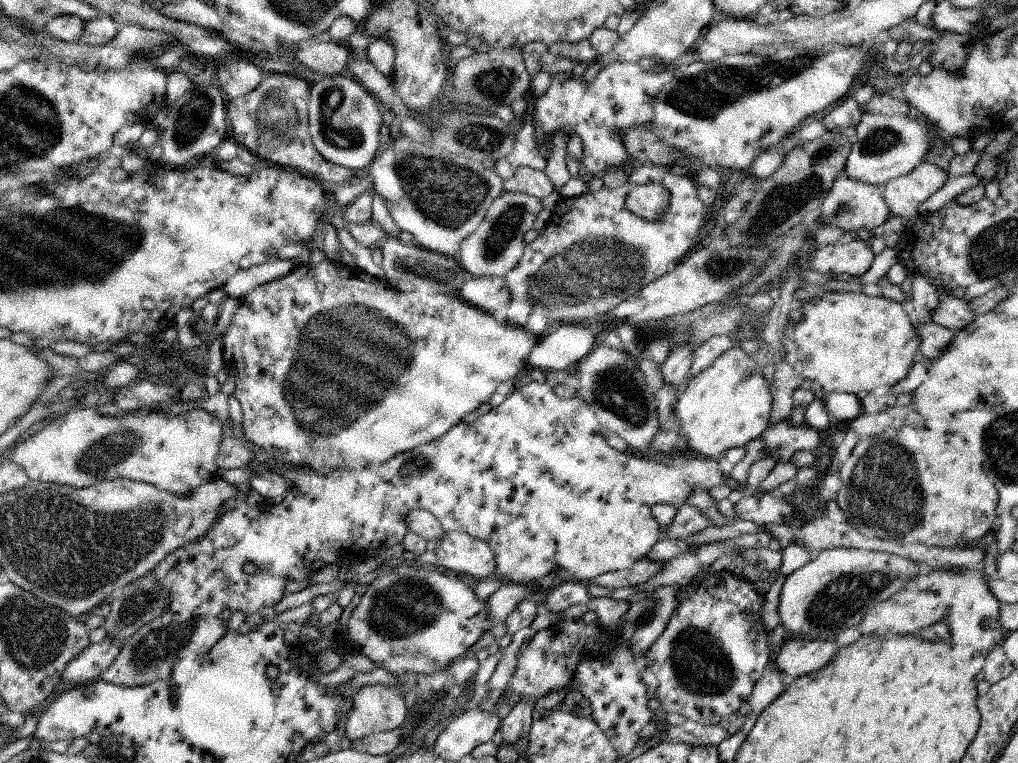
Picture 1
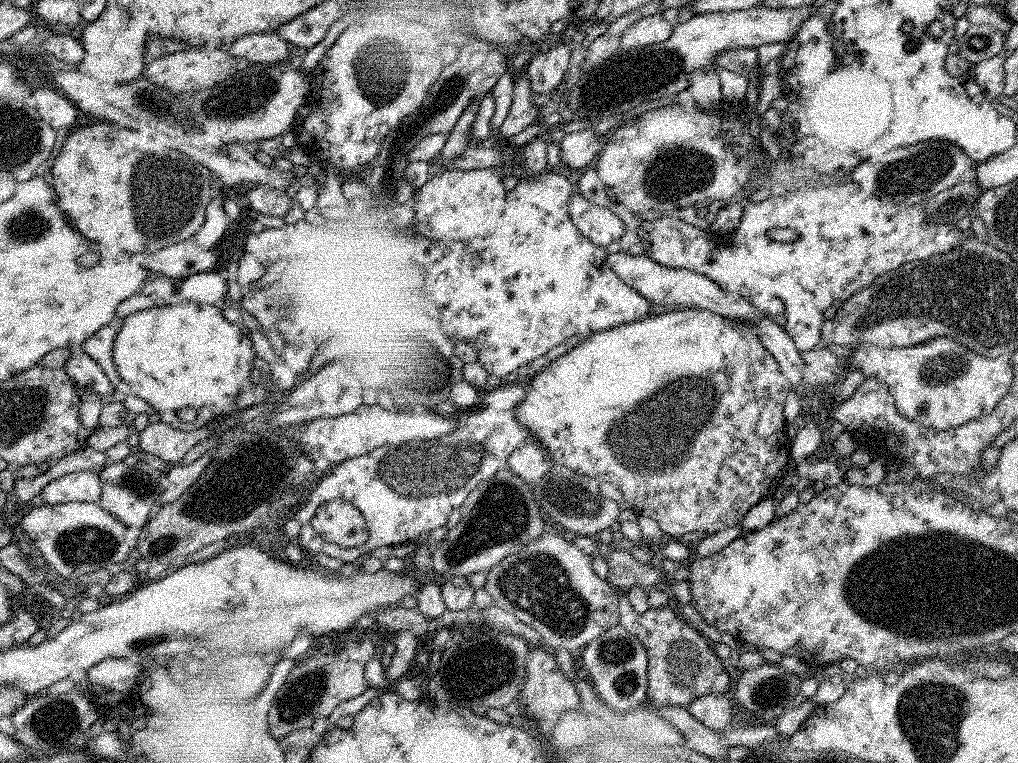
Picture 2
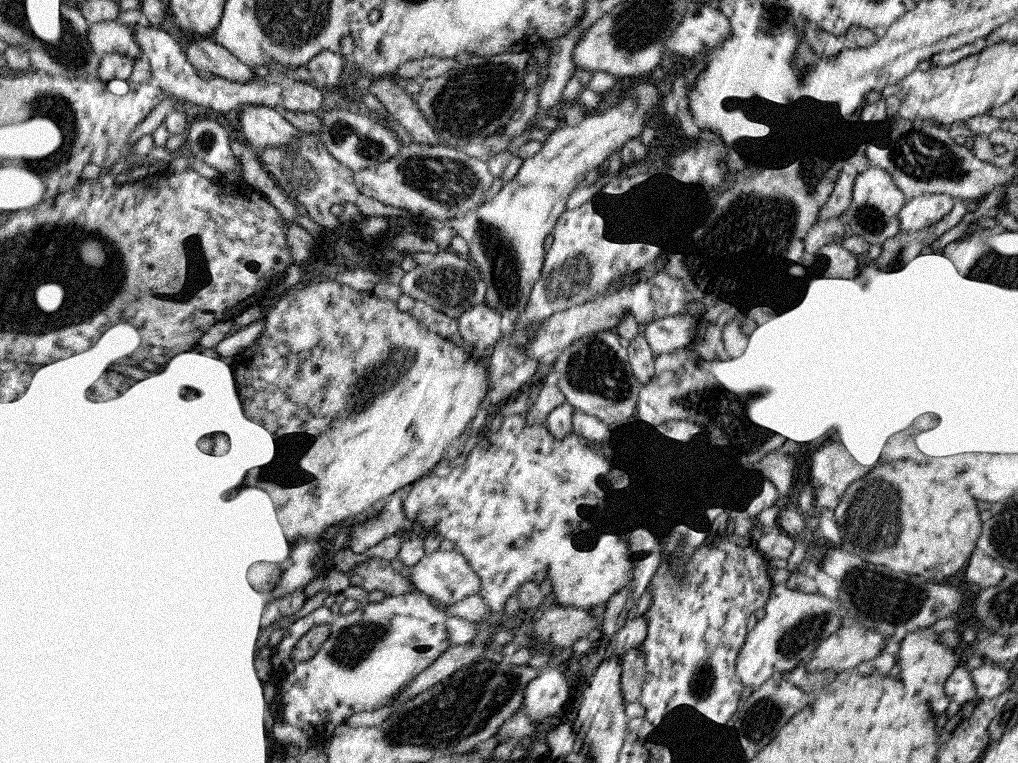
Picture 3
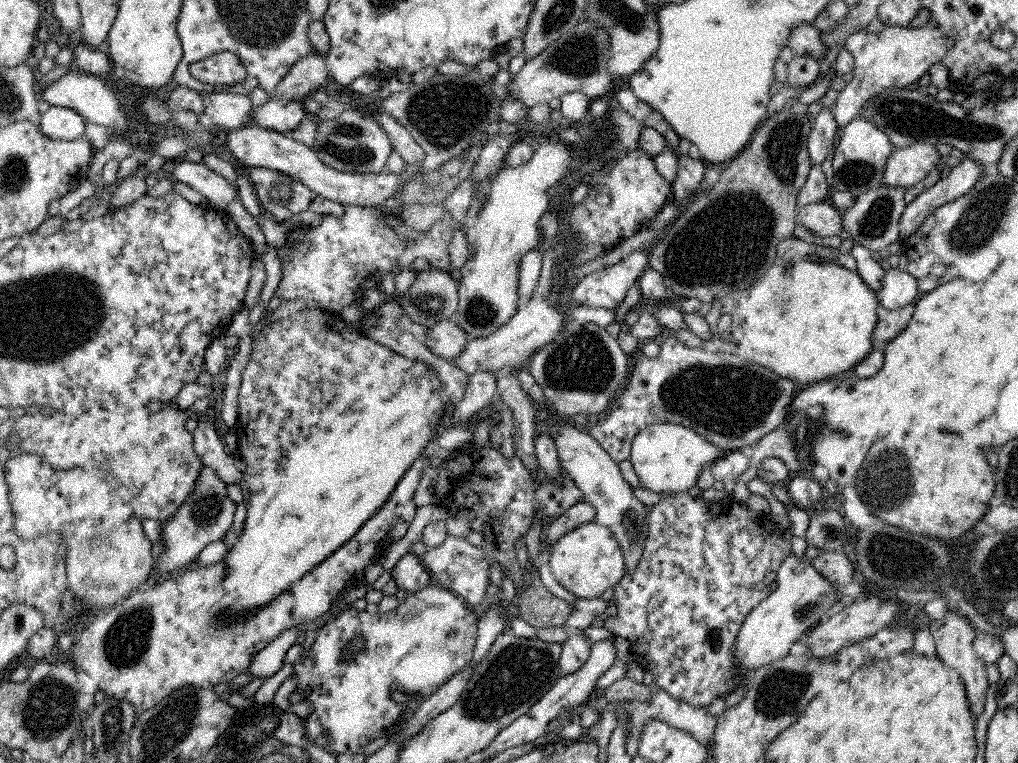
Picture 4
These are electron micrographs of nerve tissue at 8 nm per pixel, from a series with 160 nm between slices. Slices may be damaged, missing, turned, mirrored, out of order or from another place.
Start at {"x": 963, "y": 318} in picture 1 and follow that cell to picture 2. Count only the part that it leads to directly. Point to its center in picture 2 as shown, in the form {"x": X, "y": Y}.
{"x": 84, "y": 369}

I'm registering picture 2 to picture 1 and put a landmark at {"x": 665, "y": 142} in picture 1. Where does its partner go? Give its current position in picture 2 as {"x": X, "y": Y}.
{"x": 312, "y": 588}

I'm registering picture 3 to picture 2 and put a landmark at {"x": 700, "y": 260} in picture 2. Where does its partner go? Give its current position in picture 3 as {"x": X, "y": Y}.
{"x": 340, "y": 554}

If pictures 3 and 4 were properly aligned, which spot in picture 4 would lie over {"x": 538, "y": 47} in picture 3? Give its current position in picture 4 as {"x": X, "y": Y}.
{"x": 509, "y": 59}

